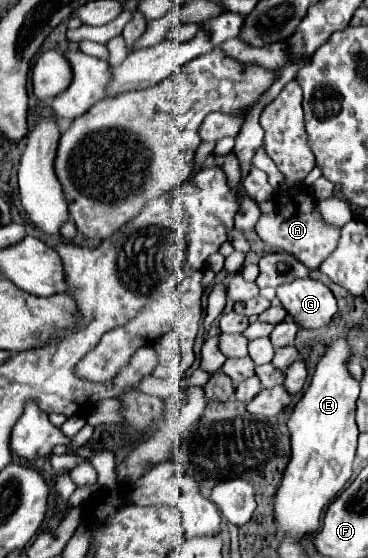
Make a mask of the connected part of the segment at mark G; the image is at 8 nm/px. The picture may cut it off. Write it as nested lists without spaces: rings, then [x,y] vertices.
[[[296,279],[282,285],[278,289],[278,299],[302,329],[320,329],[328,325],[338,309],[332,291],[314,279]]]

